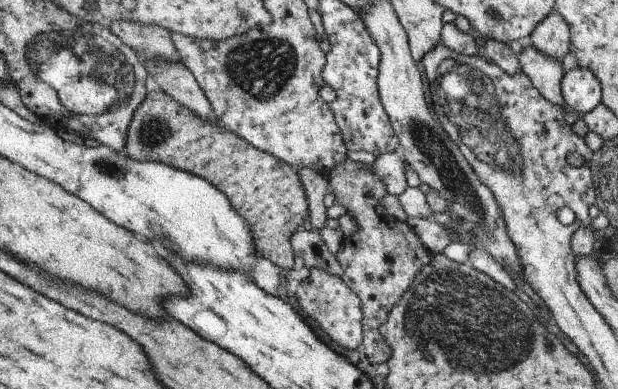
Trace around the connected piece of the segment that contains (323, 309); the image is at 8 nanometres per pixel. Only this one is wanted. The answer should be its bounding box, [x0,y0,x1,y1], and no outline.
[296,267,363,350]

